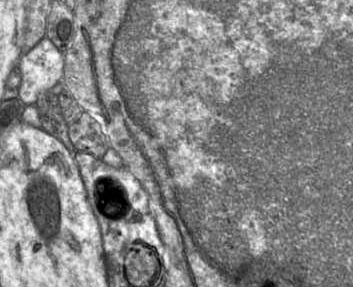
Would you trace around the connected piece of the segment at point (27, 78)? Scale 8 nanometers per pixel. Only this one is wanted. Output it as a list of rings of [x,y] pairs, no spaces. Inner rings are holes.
[[[44,37],[31,50],[24,52],[17,69],[21,73],[18,97],[25,105],[35,105],[39,96],[62,83],[63,53]]]

